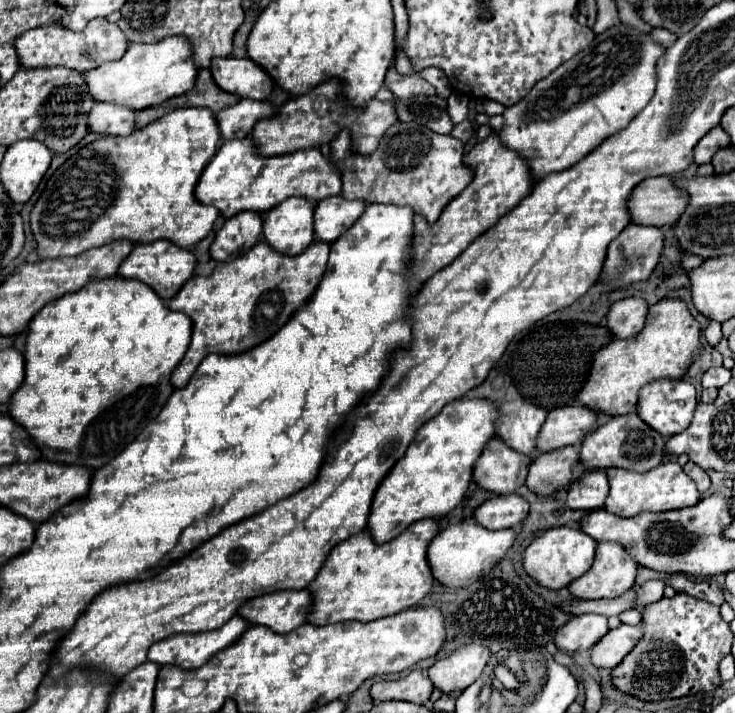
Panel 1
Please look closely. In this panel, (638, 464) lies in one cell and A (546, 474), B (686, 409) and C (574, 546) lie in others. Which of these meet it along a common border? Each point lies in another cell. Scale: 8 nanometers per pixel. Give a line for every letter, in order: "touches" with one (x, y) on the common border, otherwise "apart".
A: touches (578, 454)
B: touches (650, 426)
C: apart

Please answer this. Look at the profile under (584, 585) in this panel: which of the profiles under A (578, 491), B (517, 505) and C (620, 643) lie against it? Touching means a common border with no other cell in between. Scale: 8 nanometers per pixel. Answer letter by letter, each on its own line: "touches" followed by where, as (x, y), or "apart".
A: apart
B: apart
C: apart

